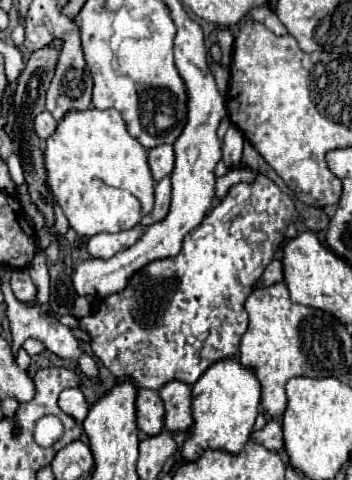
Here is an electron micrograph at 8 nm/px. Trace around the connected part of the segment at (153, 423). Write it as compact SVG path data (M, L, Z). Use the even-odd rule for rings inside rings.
M138 388L138 394L136 394L136 424L148 436L162 432L162 428L164 428L164 404L162 404L156 390Z

